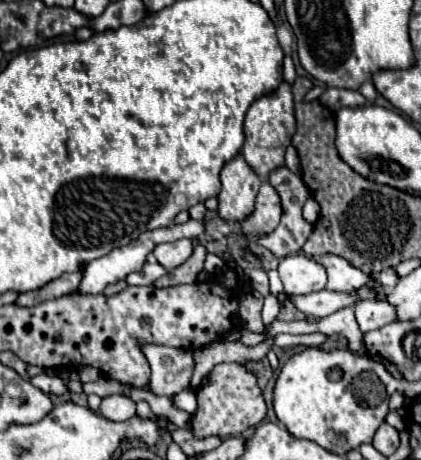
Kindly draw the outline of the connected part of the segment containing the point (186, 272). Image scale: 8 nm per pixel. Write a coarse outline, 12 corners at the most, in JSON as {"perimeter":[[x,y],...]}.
{"perimeter":[[195,244],[191,258],[177,266],[167,278],[157,288],[197,282],[203,268],[205,248]]}

